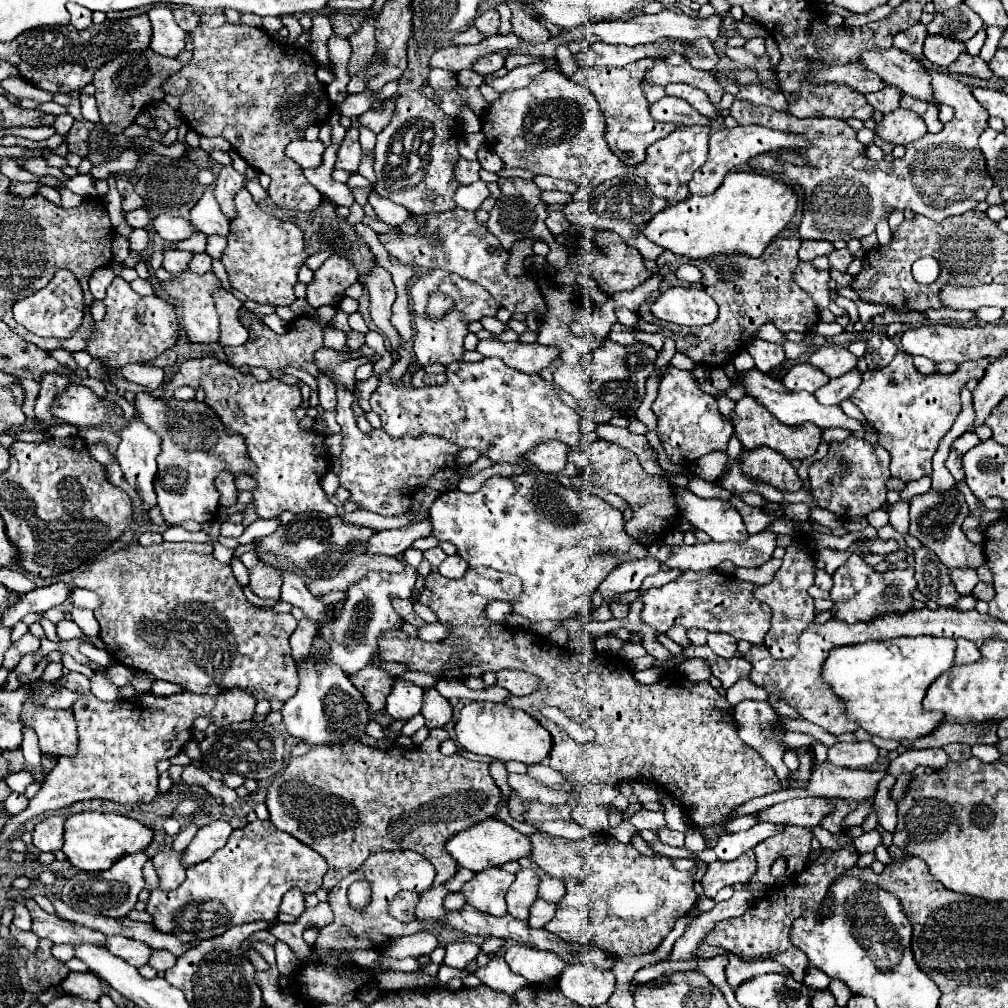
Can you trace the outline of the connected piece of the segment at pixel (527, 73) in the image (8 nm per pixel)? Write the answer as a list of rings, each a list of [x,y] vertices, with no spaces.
[[[536,62],[536,64],[528,64],[528,66],[520,66],[520,68],[514,68],[510,70],[506,76],[502,78],[494,78],[492,80],[492,86],[496,92],[504,92],[504,90],[516,90],[516,88],[524,88],[528,86],[534,76],[538,76],[540,72],[544,72],[546,66]]]

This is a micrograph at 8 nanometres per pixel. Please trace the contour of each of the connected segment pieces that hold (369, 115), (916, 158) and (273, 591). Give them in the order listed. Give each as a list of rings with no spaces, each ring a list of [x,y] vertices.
[[[384,100],[382,106],[384,106],[382,112],[372,112],[372,110],[364,112],[364,114],[358,118],[360,126],[368,128],[368,130],[374,132],[374,134],[380,134],[380,132],[388,126],[388,122],[390,122],[390,116],[392,116],[392,100]]]
[[[928,70],[932,76],[934,98],[940,104],[954,108],[954,118],[944,126],[940,134],[922,136],[918,142],[906,146],[906,156],[892,162],[872,162],[862,156],[862,146],[856,140],[856,130],[838,118],[794,118],[790,112],[778,112],[768,106],[752,106],[750,102],[734,100],[730,116],[742,124],[760,124],[778,128],[784,132],[796,132],[812,142],[812,148],[800,150],[812,166],[780,164],[780,160],[766,154],[750,160],[752,170],[780,174],[788,180],[796,180],[804,192],[804,214],[800,224],[800,238],[804,240],[844,240],[862,238],[874,232],[874,224],[888,218],[892,210],[910,208],[914,214],[922,214],[934,222],[942,222],[948,216],[974,210],[978,202],[986,200],[988,190],[994,186],[988,174],[982,150],[978,146],[980,134],[988,128],[988,112],[972,96],[970,88],[946,72]]]
[[[262,560],[248,570],[250,572],[250,590],[262,598],[280,598],[280,574],[276,568],[264,564]]]

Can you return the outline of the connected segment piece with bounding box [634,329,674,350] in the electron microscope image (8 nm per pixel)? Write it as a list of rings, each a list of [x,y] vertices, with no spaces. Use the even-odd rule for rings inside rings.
[[[634,329],[634,331],[637,341],[648,344],[656,350],[662,349],[666,338],[674,338],[674,334],[668,332],[668,330],[660,330],[656,333],[647,333],[637,329]]]

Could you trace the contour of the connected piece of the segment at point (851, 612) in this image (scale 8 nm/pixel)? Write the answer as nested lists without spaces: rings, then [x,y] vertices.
[[[850,556],[844,566],[834,572],[834,586],[830,598],[834,602],[834,618],[852,622],[870,622],[874,616],[888,612],[908,612],[912,610],[912,590],[916,590],[914,568],[906,570],[888,570],[884,574],[874,572],[872,566],[864,562],[862,556]]]

